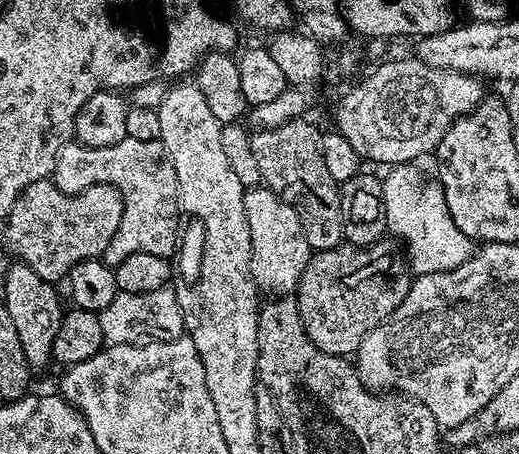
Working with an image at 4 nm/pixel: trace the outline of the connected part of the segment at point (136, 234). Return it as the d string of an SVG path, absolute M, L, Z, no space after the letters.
M127 136L121 143L113 143L113 147L85 147L78 143L66 145L57 155L53 180L66 193L80 193L94 185L117 187L123 200L123 214L121 227L117 227L117 235L113 235L101 258L107 265L119 265L121 259L129 259L129 255L137 255L141 251L166 258L172 256L171 252L179 241L181 206L177 171L173 171L173 163L162 141Z

